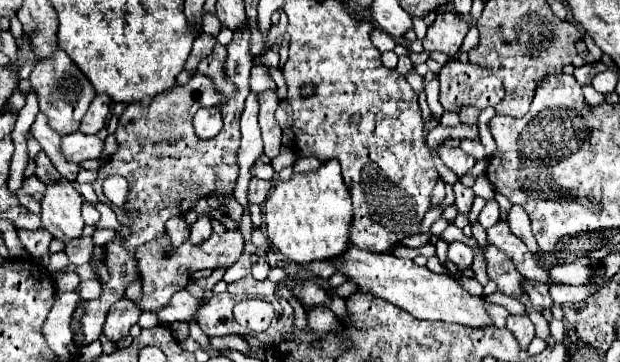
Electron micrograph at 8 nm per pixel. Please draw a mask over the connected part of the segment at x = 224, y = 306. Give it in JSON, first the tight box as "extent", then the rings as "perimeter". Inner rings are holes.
{"extent":[194,292,246,336],"perimeter":[[[223,292],[212,296],[200,310],[194,314],[194,322],[204,330],[206,336],[226,336],[226,334],[242,334],[246,332],[234,322],[233,308],[239,301],[238,295]]]}

